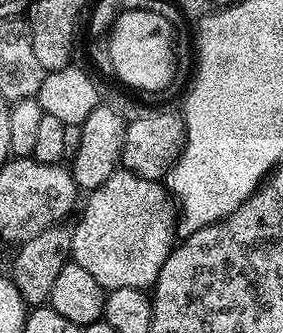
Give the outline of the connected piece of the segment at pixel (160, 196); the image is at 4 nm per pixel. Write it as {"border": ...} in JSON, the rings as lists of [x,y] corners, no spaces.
{"border":[[[117,168],[106,184],[85,198],[88,199],[83,199],[80,219],[71,227],[71,261],[82,264],[105,291],[151,287],[174,248],[172,230],[174,234],[178,214],[169,191],[160,182]]]}

